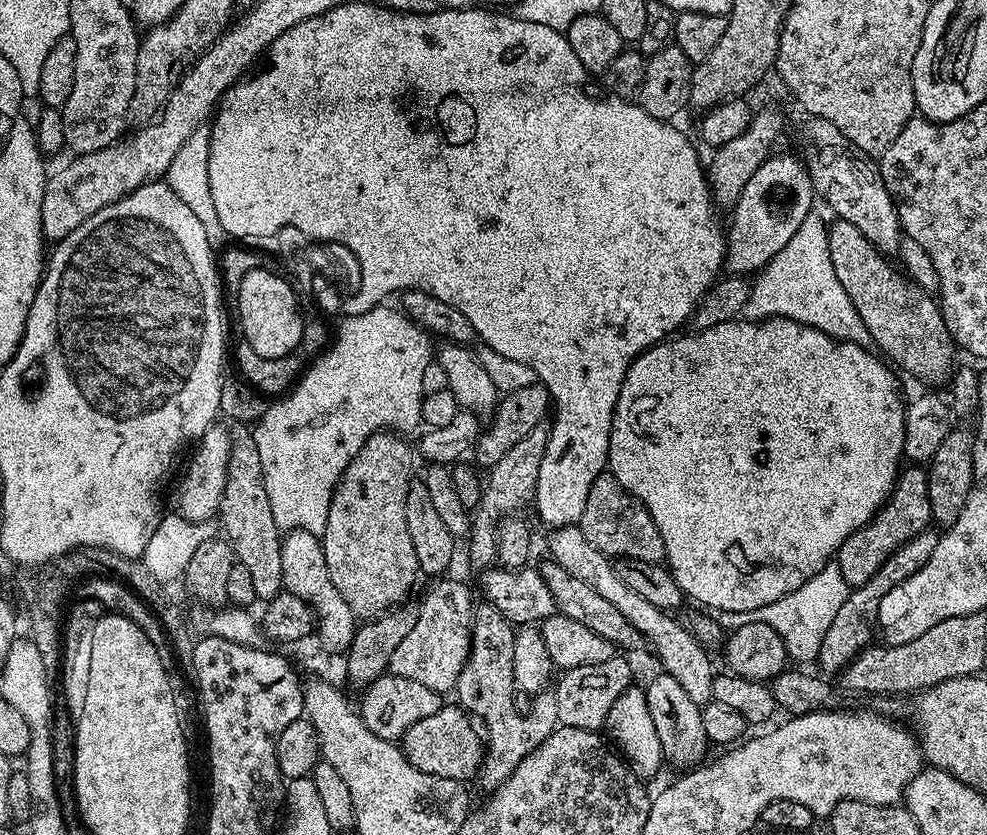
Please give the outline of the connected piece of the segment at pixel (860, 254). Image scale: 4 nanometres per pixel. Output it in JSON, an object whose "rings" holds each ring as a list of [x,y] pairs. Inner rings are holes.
{"rings":[[[839,218],[833,221],[828,224],[830,262],[834,262],[838,282],[842,282],[842,290],[850,294],[854,310],[858,310],[858,318],[862,318],[866,326],[868,340],[876,343],[875,347],[897,369],[905,368],[910,375],[928,384],[940,384],[943,380],[945,383],[954,371],[952,359],[958,356],[958,349],[940,313],[939,303],[908,279],[895,263],[892,265],[888,261],[891,259],[879,252],[858,226],[850,226],[850,222]]]}

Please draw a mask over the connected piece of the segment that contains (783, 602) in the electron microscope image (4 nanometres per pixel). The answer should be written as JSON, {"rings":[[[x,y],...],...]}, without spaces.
{"rings":[[[830,562],[825,568],[818,570],[814,578],[798,586],[798,590],[778,598],[778,602],[770,602],[770,606],[762,606],[754,616],[770,626],[770,630],[778,630],[788,651],[789,661],[797,660],[800,663],[797,665],[808,666],[811,660],[813,663],[819,657],[822,638],[826,638],[826,630],[830,630],[830,625],[834,623],[842,602],[846,602],[849,591],[846,578],[842,578],[842,570],[838,570],[835,562]]]}

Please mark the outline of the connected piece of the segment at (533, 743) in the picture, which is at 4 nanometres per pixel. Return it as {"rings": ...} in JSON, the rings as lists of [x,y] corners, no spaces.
{"rings":[[[484,602],[475,609],[472,617],[472,648],[468,651],[466,662],[456,679],[454,696],[457,696],[459,707],[473,717],[480,716],[479,723],[484,723],[483,731],[486,733],[486,747],[482,752],[482,777],[488,783],[487,787],[493,789],[498,787],[503,780],[530,754],[543,740],[550,735],[553,730],[560,724],[558,716],[529,716],[529,714],[518,714],[514,710],[514,694],[518,691],[514,682],[514,638],[516,637],[516,628],[509,620],[501,614],[497,608]]]}

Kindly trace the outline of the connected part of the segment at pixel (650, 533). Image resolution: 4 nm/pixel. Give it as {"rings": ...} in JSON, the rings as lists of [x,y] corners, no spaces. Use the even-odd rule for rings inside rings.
{"rings":[[[610,474],[594,478],[586,494],[586,510],[582,510],[578,527],[582,530],[586,542],[590,542],[594,550],[602,550],[602,554],[606,554],[609,558],[623,558],[651,564],[661,563],[665,559],[662,534],[658,526],[654,526],[646,506],[630,495]]]}

